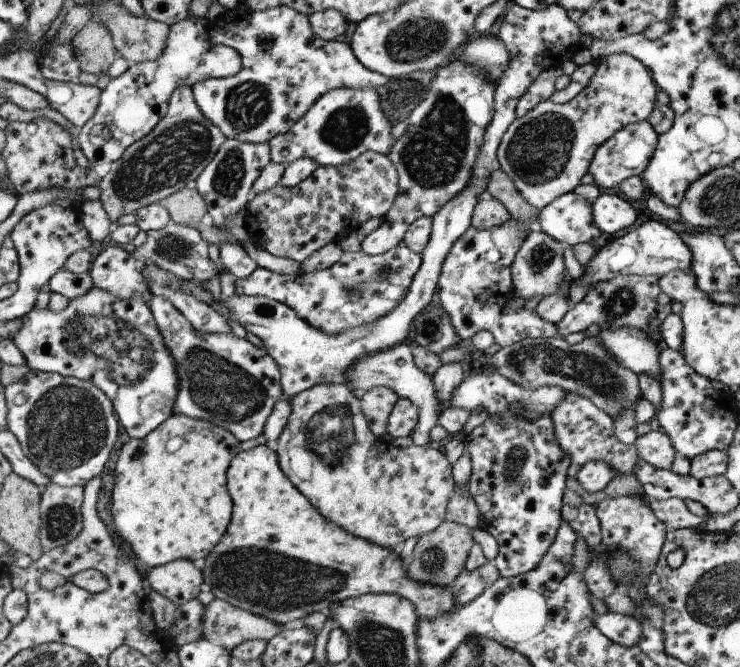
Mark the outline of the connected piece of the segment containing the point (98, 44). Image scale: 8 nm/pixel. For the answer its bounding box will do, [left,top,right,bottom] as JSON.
[73,19,119,76]

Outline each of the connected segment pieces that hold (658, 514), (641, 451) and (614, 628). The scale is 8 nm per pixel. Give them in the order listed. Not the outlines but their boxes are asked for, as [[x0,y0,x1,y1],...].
[[648,497,713,531],[634,430,676,470],[592,612,641,648]]

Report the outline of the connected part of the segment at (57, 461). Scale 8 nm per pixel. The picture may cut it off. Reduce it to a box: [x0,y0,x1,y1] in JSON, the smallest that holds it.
[6,371,119,488]

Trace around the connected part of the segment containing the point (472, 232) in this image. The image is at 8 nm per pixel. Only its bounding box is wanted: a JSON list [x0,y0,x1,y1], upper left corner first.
[437,219,559,347]

